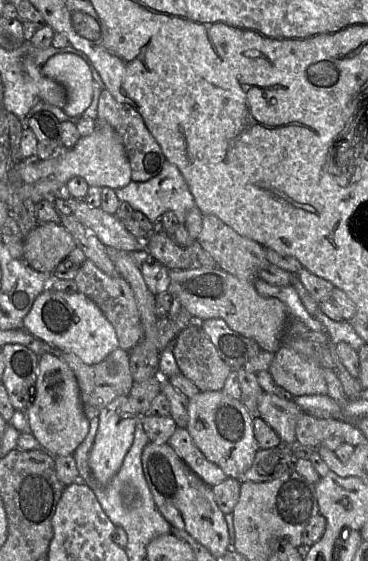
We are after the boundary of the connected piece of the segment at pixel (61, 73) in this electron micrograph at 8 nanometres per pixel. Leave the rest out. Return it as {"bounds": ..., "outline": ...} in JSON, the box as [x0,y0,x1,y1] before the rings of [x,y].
{"bounds":[41,54,94,121],"outline":[[[56,54],[46,61],[41,70],[43,75],[65,87],[67,102],[62,110],[78,121],[94,95],[94,79],[87,62],[75,54]]]}

